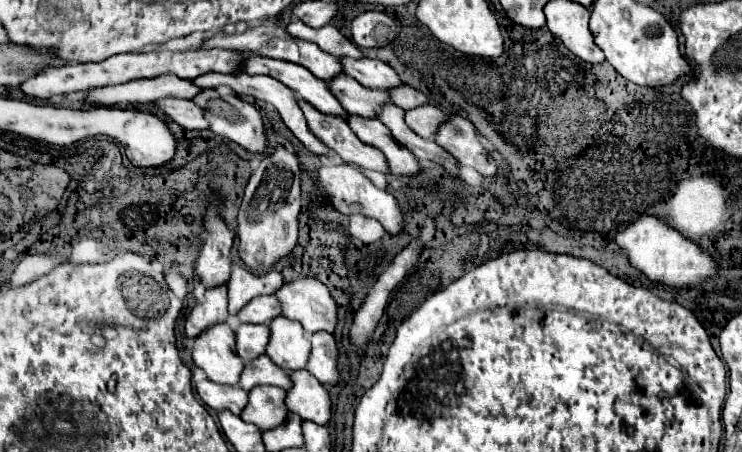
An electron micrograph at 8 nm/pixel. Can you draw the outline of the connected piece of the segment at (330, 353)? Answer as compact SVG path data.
M313 333L311 335L313 351L307 363L307 371L317 377L323 385L337 385L341 381L339 373L339 349L329 333Z

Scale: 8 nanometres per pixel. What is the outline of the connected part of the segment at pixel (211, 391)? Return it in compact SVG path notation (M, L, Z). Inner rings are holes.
M203 379L197 383L197 393L203 403L213 411L231 411L239 415L247 405L247 393L239 385L231 387Z

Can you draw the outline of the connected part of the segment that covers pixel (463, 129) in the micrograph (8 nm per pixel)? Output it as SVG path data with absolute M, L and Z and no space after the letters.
M449 115L449 121L439 127L435 143L447 149L461 165L475 169L483 177L497 175L497 163L481 145L477 129L471 125L471 121L459 115Z

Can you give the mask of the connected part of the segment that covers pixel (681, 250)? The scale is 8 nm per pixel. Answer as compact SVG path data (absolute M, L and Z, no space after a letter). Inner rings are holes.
M647 215L631 223L625 231L615 235L615 243L625 251L629 263L643 271L651 281L661 281L673 287L687 287L697 285L699 281L705 281L717 273L717 265L705 249L697 247L693 241L685 239L679 231L665 225L657 217Z

